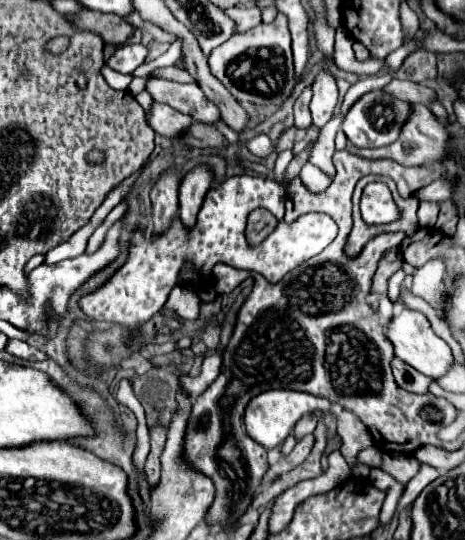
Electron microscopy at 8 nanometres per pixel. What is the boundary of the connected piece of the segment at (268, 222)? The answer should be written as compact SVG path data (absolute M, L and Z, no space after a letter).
M258 208L251 212L245 231L249 244L259 244L275 230L275 226L277 226L277 220L269 211Z

